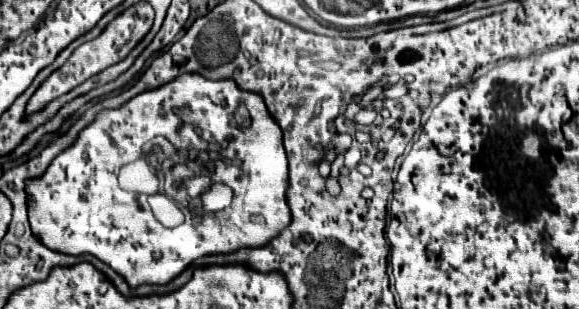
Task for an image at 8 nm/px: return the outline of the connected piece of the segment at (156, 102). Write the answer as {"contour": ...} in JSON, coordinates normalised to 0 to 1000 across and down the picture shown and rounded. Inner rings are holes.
{"contour":[[[309,246],[309,259],[302,265],[309,265],[309,278],[295,265],[285,272],[282,285],[240,304],[250,317],[226,317],[212,350],[174,362],[168,388],[136,434],[130,466],[112,492],[105,492],[88,524],[88,537],[78,550],[71,576],[47,589],[47,621],[54,634],[50,647],[54,744],[64,751],[64,764],[81,803],[123,828],[154,816],[171,841],[178,841],[181,854],[188,854],[226,926],[288,919],[292,906],[299,906],[299,893],[313,887],[340,835],[354,828],[354,816],[402,816],[420,796],[447,803],[447,790],[461,790],[468,764],[482,757],[503,718],[503,686],[492,654],[499,557],[496,557],[496,511],[489,485],[489,434],[478,414],[475,388],[461,369],[454,317],[447,304],[420,298],[416,285],[406,285],[402,259]],[[268,440],[282,440],[306,485],[333,482],[358,492],[366,485],[368,469],[375,469],[382,511],[389,518],[389,595],[399,602],[406,621],[402,667],[396,667],[382,693],[351,706],[340,731],[333,725],[333,712],[320,712],[306,738],[285,738],[261,693],[254,667],[254,641],[233,641],[230,621],[212,621],[202,595],[206,544],[219,524],[237,518],[247,466]],[[396,518],[413,518],[416,537],[402,537],[406,524]]]}

